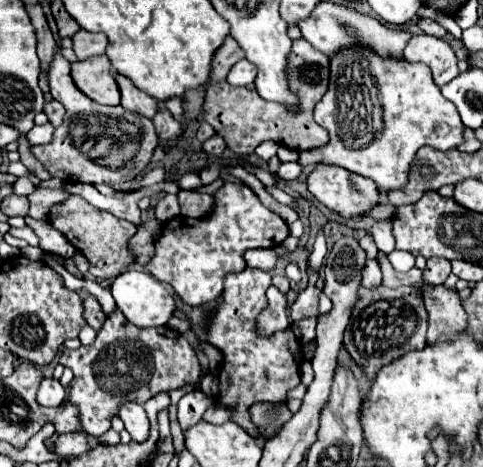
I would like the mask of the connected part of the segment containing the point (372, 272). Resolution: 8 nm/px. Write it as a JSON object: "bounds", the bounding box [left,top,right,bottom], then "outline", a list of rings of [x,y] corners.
{"bounds":[361,259,381,287],"outline":[[[375,259],[367,261],[365,267],[363,267],[363,279],[361,279],[361,285],[363,287],[379,287],[381,285],[381,269],[377,265]]]}

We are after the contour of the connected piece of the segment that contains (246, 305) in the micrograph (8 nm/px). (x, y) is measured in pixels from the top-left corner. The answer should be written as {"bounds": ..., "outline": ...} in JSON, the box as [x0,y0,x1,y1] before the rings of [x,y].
{"bounds":[209,269,301,439],"outline":[[[245,269],[225,277],[223,303],[217,305],[209,323],[209,343],[223,353],[223,367],[217,373],[219,397],[217,405],[231,409],[231,421],[241,425],[255,439],[261,437],[257,425],[249,419],[249,407],[259,401],[285,403],[287,391],[299,385],[299,361],[293,353],[301,355],[301,345],[291,329],[279,331],[271,337],[257,337],[255,317],[265,309],[265,291],[271,285],[271,275],[259,269]]]}

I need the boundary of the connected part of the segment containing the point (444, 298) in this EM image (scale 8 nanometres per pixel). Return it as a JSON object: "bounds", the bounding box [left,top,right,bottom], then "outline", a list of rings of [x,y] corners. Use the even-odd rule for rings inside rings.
{"bounds":[423,285,467,345],"outline":[[[427,285],[423,299],[429,313],[427,345],[433,345],[439,337],[453,337],[467,327],[467,315],[457,291],[445,289],[443,285]]]}

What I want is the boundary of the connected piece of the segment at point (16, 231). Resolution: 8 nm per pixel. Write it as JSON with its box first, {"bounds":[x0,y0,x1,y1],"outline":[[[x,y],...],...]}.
{"bounds":[9,226,39,247],"outline":[[[25,226],[23,228],[11,227],[9,233],[14,237],[26,240],[27,243],[29,245],[33,245],[33,247],[39,247],[38,237],[34,233],[34,231],[28,226]]]}

